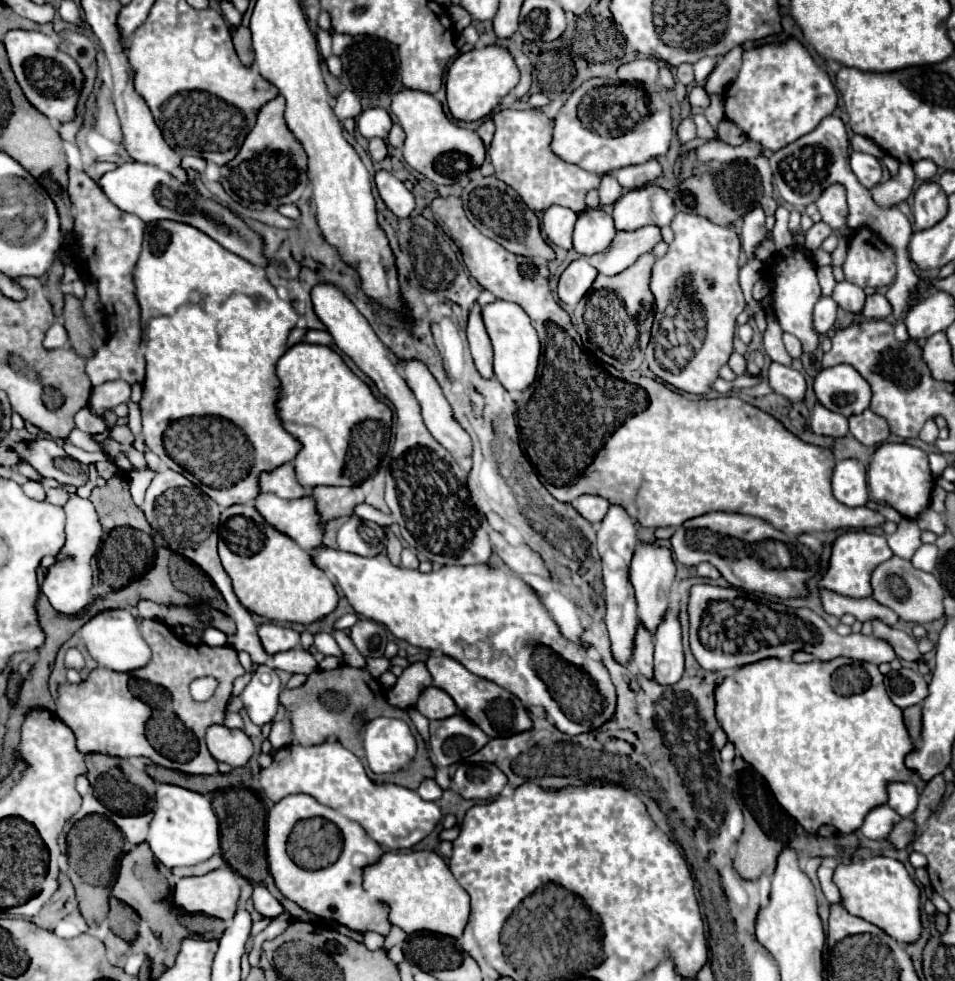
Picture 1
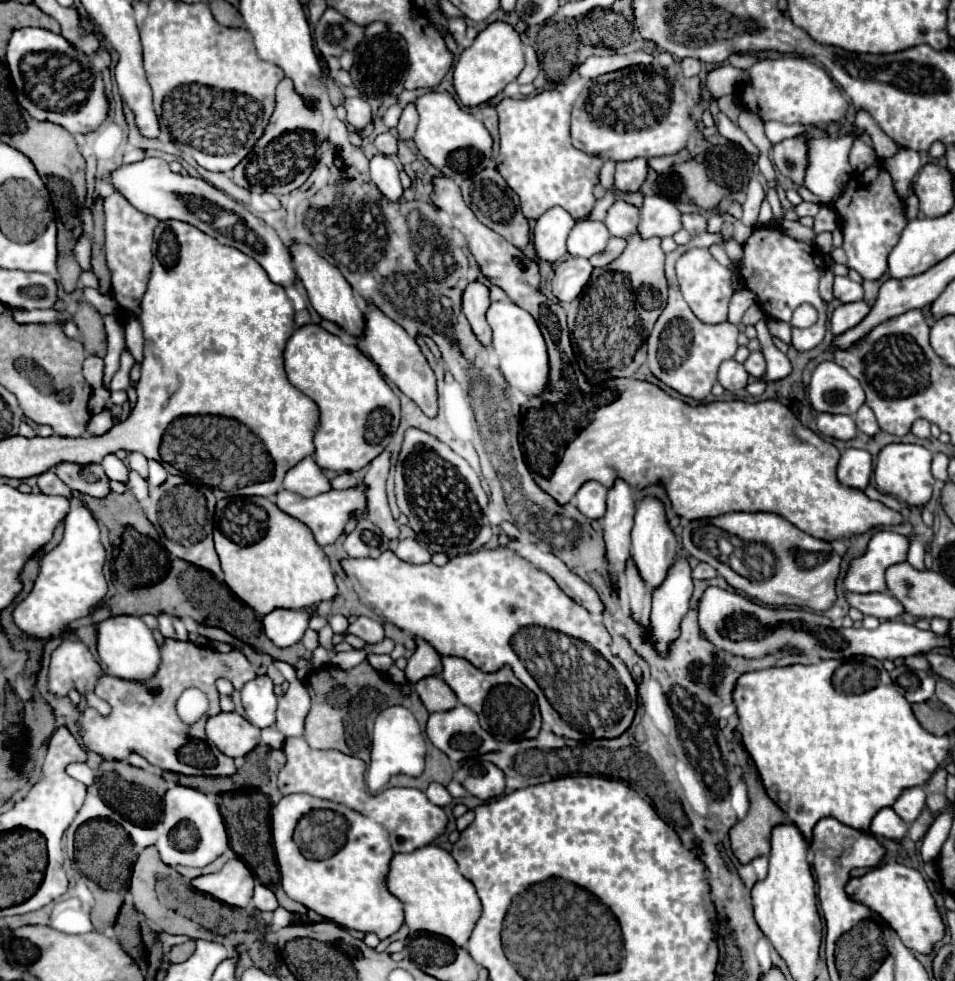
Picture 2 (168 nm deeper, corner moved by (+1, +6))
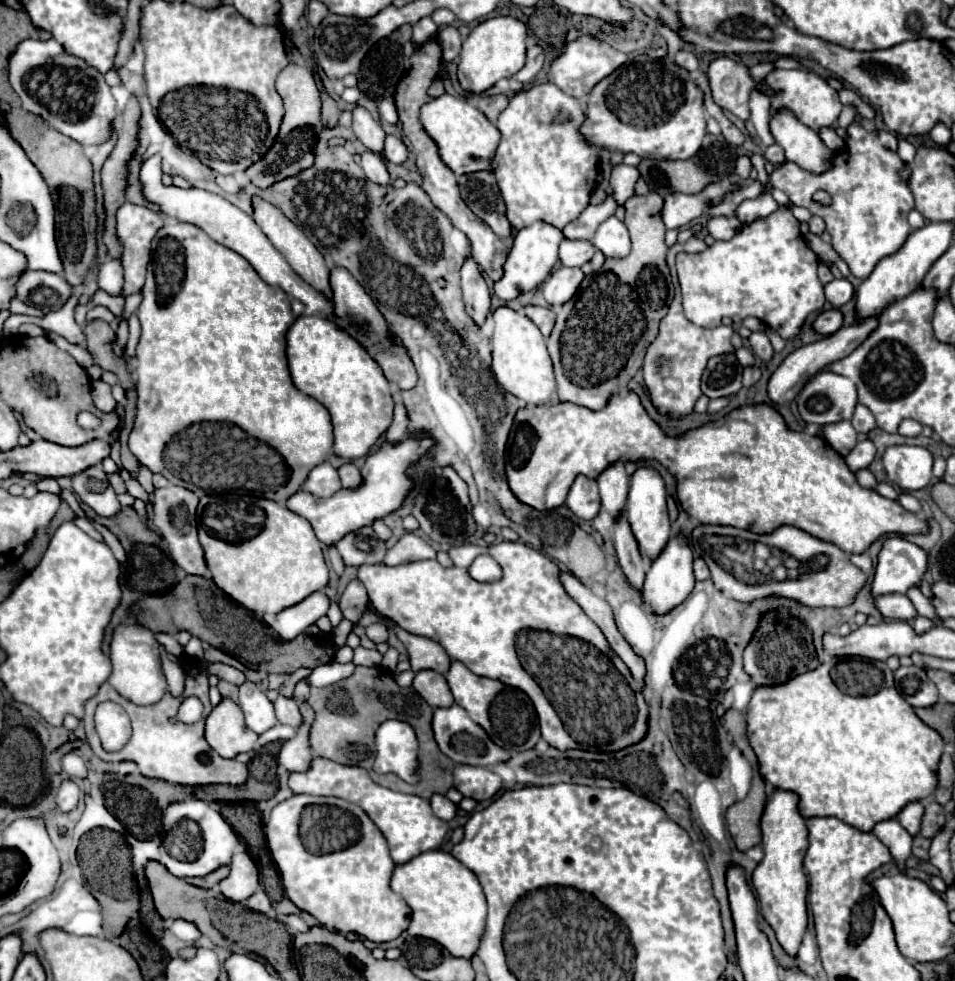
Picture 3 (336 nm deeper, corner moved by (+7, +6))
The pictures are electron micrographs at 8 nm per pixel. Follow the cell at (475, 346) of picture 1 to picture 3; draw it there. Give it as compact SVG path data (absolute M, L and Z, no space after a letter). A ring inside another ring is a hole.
M467 259L461 267L461 287L465 311L475 321L475 325L481 327L491 311L491 293L473 259Z

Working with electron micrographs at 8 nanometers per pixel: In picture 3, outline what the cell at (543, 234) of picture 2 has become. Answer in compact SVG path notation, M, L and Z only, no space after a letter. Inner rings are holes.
M535 221L533 225L521 229L517 235L515 235L515 241L513 241L513 249L507 256L504 265L503 279L499 279L495 283L495 295L503 301L511 301L515 299L519 293L523 291L529 291L537 285L543 283L543 279L551 273L553 265L557 263L557 249L559 249L559 243L563 239L563 231L561 229L555 229L555 225L547 225L545 221Z

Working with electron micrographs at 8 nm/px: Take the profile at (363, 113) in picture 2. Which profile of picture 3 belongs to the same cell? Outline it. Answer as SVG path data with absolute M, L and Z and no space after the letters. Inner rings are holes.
M355 105L353 107L353 123L351 123L351 129L355 133L355 137L371 151L375 153L381 153L383 151L383 139L385 139L385 131L383 127L371 117L371 113L361 107L361 105Z

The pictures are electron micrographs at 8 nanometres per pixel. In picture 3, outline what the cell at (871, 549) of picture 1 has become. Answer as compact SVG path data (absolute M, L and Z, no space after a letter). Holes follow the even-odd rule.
M899 535L887 537L877 555L871 595L879 597L887 593L905 593L911 585L921 583L925 569L927 553L921 547Z

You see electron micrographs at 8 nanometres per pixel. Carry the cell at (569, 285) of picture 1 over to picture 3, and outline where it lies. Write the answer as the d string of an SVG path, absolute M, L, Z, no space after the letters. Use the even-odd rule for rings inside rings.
M559 267L541 285L541 291L549 305L563 305L569 301L583 281L583 271L579 267Z

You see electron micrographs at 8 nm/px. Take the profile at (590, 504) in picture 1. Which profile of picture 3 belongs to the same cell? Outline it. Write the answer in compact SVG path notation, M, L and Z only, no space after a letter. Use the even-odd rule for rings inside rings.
M579 475L575 479L575 483L571 485L571 491L567 495L565 505L581 519L593 519L599 509L601 509L601 501L599 501L599 491L597 491L597 481L589 479L585 475Z

